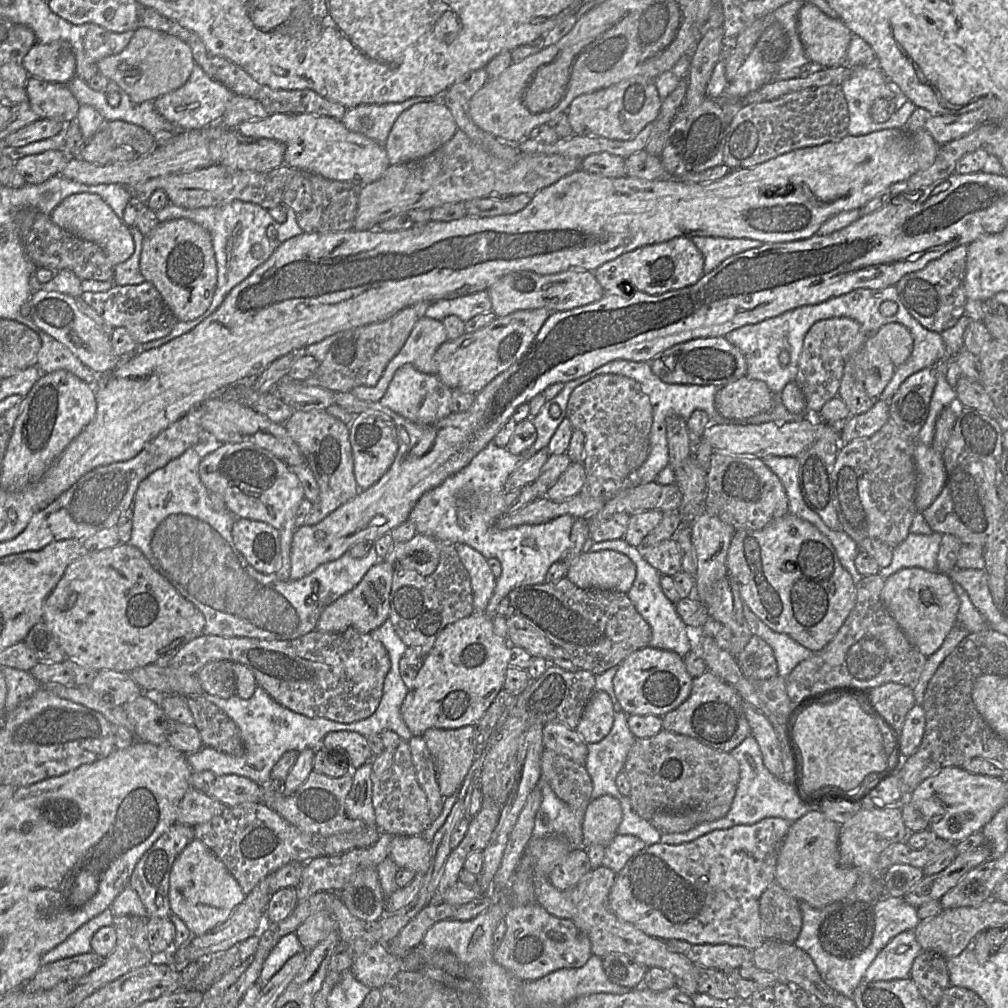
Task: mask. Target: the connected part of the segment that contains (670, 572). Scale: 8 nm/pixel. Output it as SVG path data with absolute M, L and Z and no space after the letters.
M674 538L645 547L642 553L646 561L661 575L673 576L681 570L681 554Z

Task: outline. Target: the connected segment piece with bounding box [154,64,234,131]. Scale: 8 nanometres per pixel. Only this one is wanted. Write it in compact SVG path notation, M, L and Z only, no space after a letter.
M195 64L186 83L154 100L154 108L170 121L178 131L188 131L218 122L233 96L232 91L211 79L199 65Z

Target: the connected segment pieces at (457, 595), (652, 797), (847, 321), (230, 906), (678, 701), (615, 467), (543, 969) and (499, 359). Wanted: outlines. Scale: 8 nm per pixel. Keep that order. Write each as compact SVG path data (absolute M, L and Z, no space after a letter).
M437 541L437 546L440 557L436 570L431 575L422 576L417 571L405 568L400 563L397 563L394 566L390 593L390 613L388 619L393 624L395 632L407 647L417 647L424 655L430 652L436 638L447 625L467 617L473 612L470 575L458 556L455 544Z
M661 730L656 735L650 738L635 738L631 746L624 764L623 772L626 774L630 784L629 799L632 809L643 819L650 821L651 817L659 812L685 812L690 817L694 817L694 823L711 822L724 817L732 804L736 793L737 785L740 778L740 767L737 760L730 754L730 752L723 752L708 746L703 745L698 740L686 735L672 733L666 730Z
M846 317L820 320L809 329L804 338L795 381L804 394L811 417L837 396L846 361L863 348L867 336L857 321Z
M194 838L173 863L168 898L171 912L184 921L192 936L198 936L226 921L246 895L226 865Z
M644 647L627 656L613 678L615 696L627 715L665 714L679 707L690 695L693 678L686 670L683 657L673 651Z
M601 374L576 387L570 394L566 417L574 429L580 430L585 436L583 465L588 477L602 480L613 480L616 483L626 483L632 471L627 465L627 459L635 453L644 442L649 441L649 434L653 422L653 409L638 382L617 375Z
M537 902L524 906L512 906L504 920L507 929L501 944L495 947L494 960L521 981L538 980L562 968L580 968L592 955L590 940L584 932L571 920L550 914Z
M545 308L517 310L503 317L495 317L489 324L474 332L445 341L433 356L437 377L452 390L478 393L522 357L550 314Z

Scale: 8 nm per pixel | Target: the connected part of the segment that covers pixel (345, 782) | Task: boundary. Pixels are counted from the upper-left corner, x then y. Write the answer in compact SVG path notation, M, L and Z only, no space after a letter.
M312 771L307 780L291 795L281 792L281 782L263 783L262 801L301 831L312 836L328 837L334 834L360 831L366 825L362 820L350 819L345 810L345 800L352 787L352 774L330 778Z

